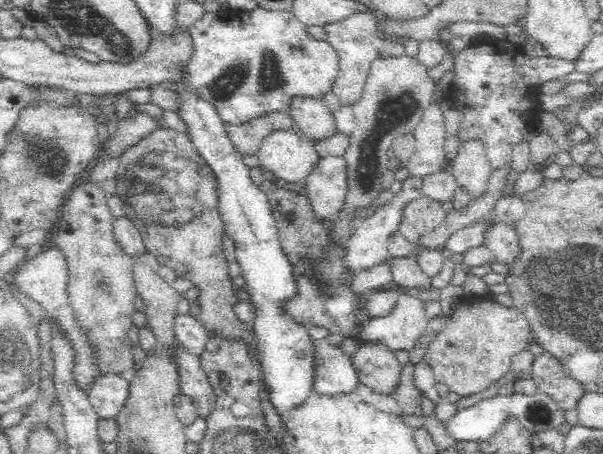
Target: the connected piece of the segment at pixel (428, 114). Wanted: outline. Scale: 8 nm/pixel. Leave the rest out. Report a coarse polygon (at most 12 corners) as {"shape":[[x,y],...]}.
{"shape":[[440,95],[413,129],[410,176],[441,171],[446,119]]}

